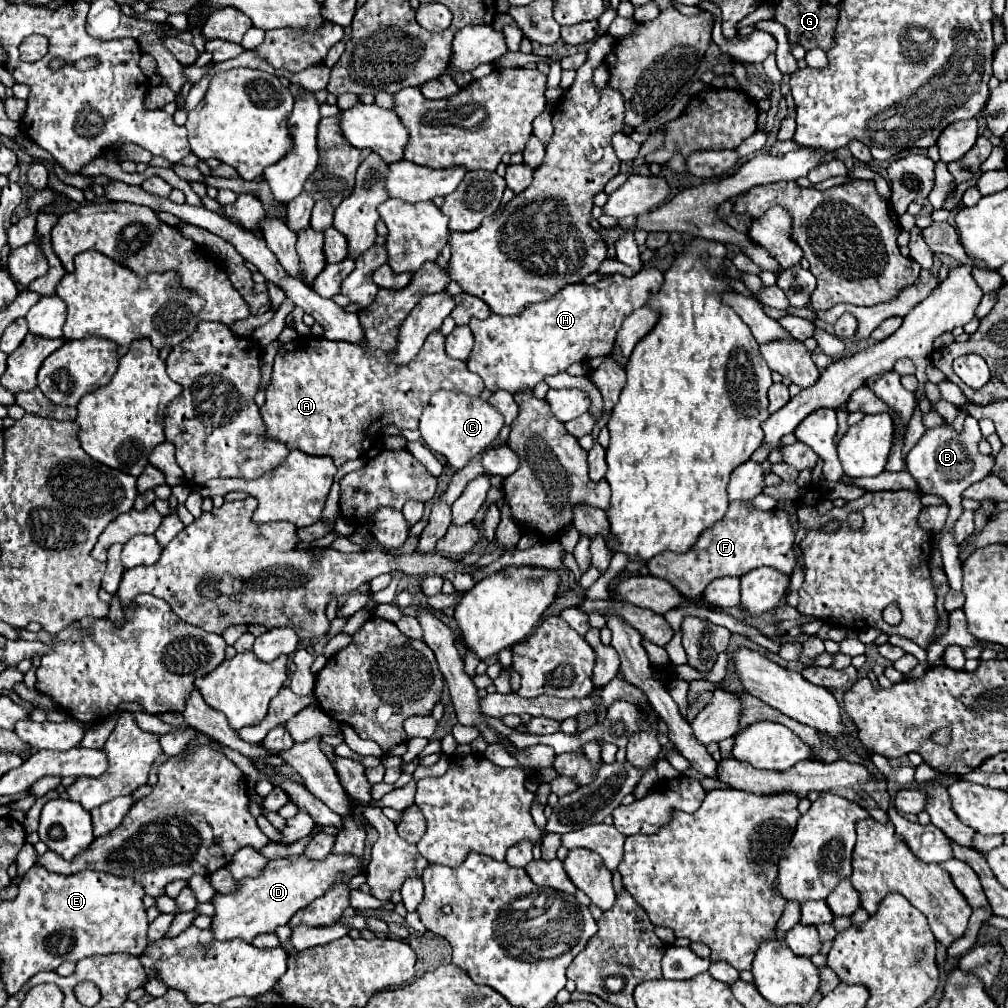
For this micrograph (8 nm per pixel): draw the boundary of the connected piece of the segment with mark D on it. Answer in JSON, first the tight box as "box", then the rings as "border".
{"box":[212,854,364,942],"border":[[[330,854],[324,860],[310,860],[302,856],[286,856],[280,860],[270,860],[266,870],[258,878],[240,880],[240,890],[236,894],[216,894],[212,904],[216,906],[216,916],[212,918],[212,934],[218,940],[242,938],[252,942],[260,934],[274,932],[276,926],[288,924],[288,920],[312,900],[324,896],[330,886],[348,882],[350,878],[364,872],[362,860],[354,854]]]}

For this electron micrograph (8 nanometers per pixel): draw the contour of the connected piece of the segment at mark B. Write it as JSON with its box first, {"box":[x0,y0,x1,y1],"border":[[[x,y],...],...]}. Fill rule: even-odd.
{"box":[906,416,994,518],"border":[[[968,416],[964,422],[964,434],[958,434],[952,426],[944,424],[940,428],[930,428],[926,434],[918,440],[918,444],[906,454],[906,470],[912,474],[918,494],[932,494],[940,496],[950,504],[950,516],[948,518],[958,518],[964,508],[962,508],[962,492],[982,480],[984,476],[990,474],[994,466],[992,456],[984,456],[978,452],[978,440],[982,438],[978,420]]]}

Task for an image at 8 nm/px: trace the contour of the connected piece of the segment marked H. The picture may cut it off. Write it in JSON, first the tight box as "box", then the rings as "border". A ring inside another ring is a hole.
{"box":[468,266,664,394],"border":[[[642,266],[632,278],[612,274],[592,286],[566,286],[548,302],[528,306],[518,316],[492,314],[486,320],[472,318],[468,326],[474,334],[474,348],[468,368],[484,380],[490,392],[508,390],[516,394],[520,388],[534,388],[546,376],[558,374],[574,362],[608,356],[624,318],[642,308],[650,300],[650,294],[660,290],[662,282],[664,278],[658,268]]]}

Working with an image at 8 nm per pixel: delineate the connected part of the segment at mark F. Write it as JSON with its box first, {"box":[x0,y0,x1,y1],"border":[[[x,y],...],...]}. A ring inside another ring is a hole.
{"box":[648,502,796,598],"border":[[[730,502],[726,518],[714,524],[710,530],[702,532],[698,542],[684,554],[660,552],[648,560],[648,570],[652,576],[666,578],[690,598],[698,598],[704,588],[722,576],[744,576],[746,572],[772,566],[784,574],[792,574],[796,566],[796,556],[792,550],[794,528],[784,510],[756,510],[752,502]]]}

